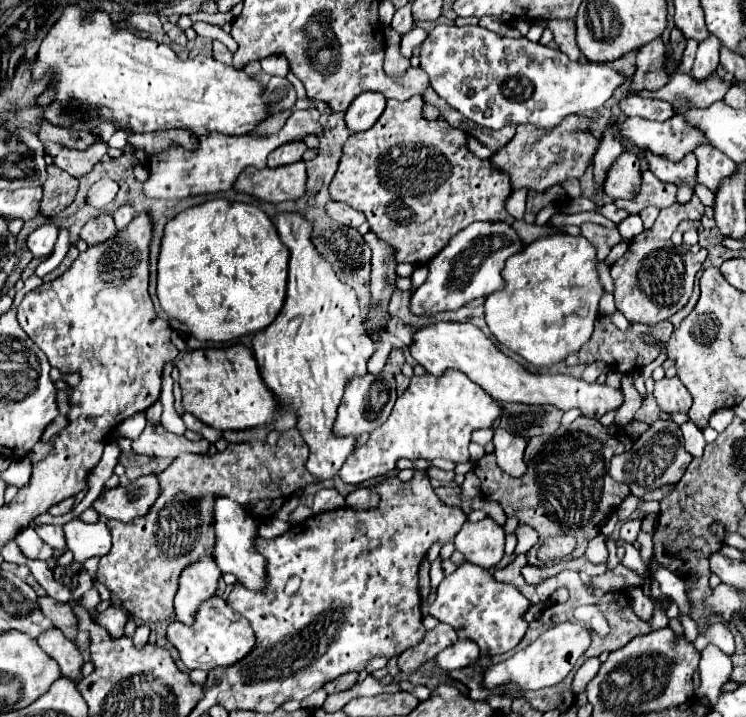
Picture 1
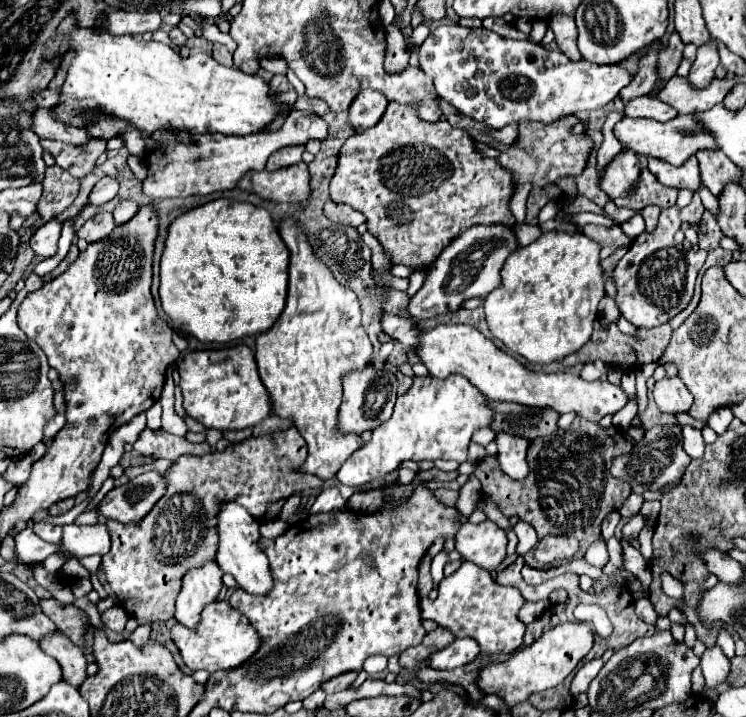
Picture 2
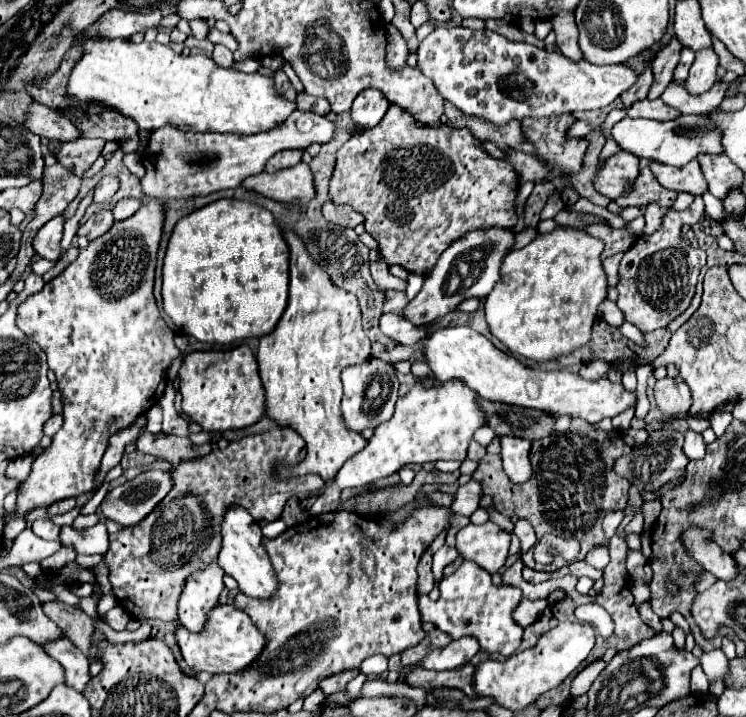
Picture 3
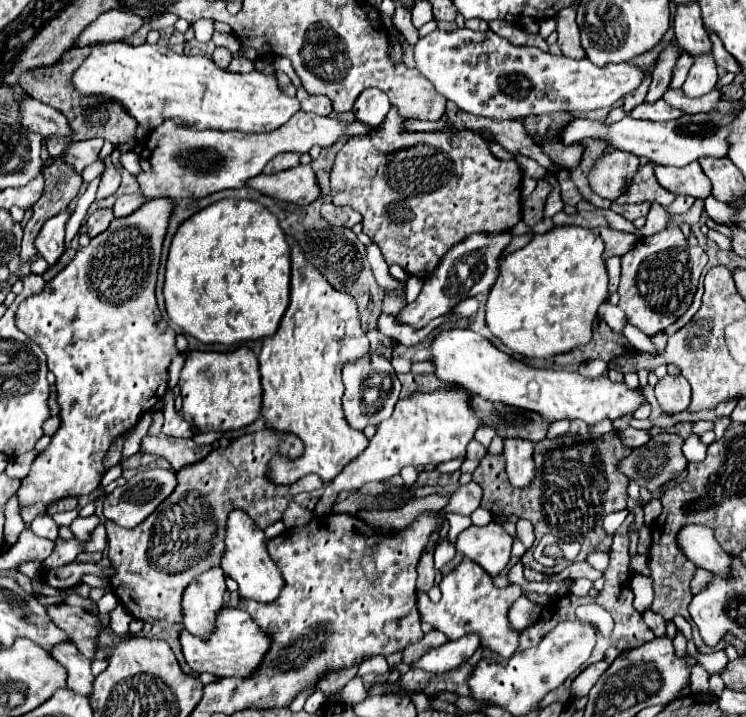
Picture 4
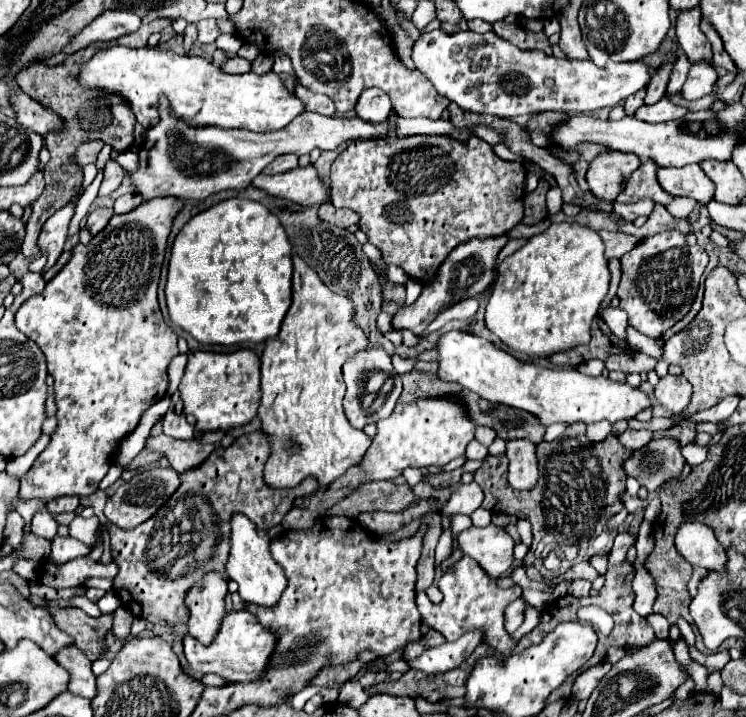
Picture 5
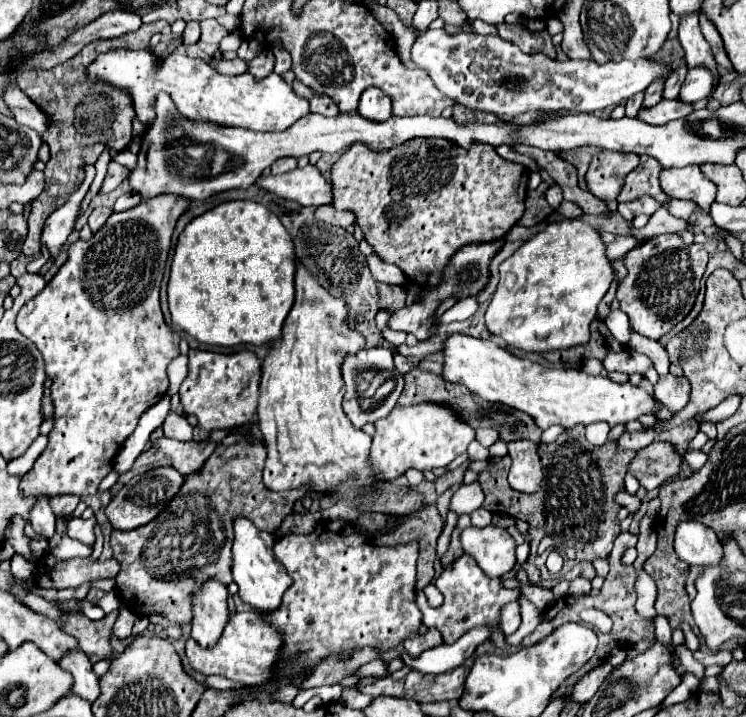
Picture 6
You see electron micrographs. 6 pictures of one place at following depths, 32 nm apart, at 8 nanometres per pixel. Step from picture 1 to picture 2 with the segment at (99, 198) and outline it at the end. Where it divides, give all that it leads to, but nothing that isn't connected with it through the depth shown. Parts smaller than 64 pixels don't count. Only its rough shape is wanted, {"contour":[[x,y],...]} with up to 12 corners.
{"contour":[[102,178],[90,192],[90,204],[102,206],[118,194],[114,178]]}

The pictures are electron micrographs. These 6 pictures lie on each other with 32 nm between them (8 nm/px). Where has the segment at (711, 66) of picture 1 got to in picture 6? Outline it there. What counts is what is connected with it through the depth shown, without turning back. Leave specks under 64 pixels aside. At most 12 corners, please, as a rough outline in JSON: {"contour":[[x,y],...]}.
{"contour":[[690,68],[680,90],[688,104],[712,94],[712,72]]}

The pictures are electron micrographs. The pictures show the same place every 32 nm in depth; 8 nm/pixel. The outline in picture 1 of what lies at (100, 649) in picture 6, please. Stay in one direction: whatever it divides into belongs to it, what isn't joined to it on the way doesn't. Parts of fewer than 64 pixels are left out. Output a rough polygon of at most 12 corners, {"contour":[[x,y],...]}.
{"contour":[[40,596],[44,616],[60,628],[66,638],[78,634],[70,604]]}

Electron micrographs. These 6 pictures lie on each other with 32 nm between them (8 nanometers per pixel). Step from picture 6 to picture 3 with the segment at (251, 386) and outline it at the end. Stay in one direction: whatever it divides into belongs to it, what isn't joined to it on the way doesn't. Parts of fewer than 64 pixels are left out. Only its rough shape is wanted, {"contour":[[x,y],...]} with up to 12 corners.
{"contour":[[252,350],[190,352],[182,410],[206,432],[266,416]]}

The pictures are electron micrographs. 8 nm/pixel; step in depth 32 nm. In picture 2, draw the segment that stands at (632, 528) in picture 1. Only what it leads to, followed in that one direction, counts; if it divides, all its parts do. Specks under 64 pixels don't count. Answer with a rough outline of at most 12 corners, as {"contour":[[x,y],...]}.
{"contour":[[636,514],[624,524],[622,538],[636,538],[644,528],[644,516]]}

